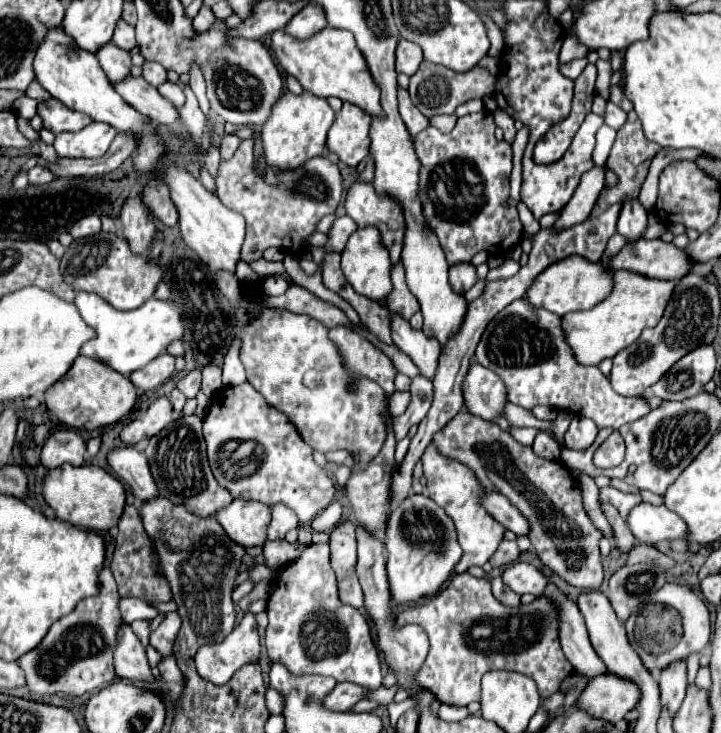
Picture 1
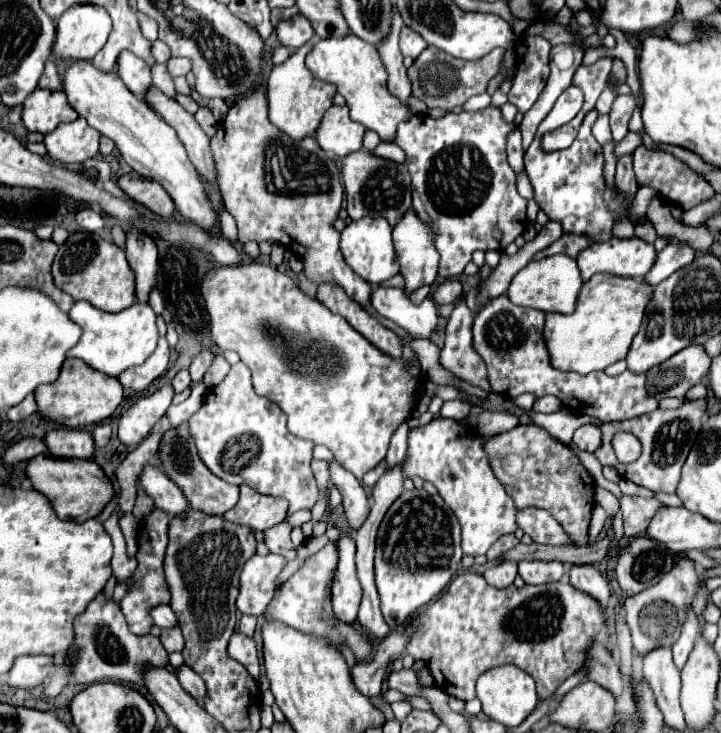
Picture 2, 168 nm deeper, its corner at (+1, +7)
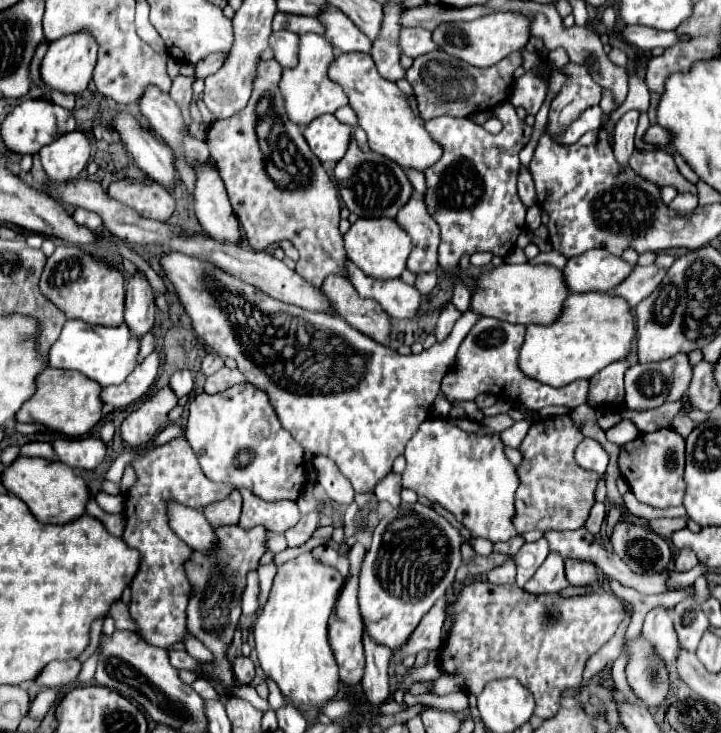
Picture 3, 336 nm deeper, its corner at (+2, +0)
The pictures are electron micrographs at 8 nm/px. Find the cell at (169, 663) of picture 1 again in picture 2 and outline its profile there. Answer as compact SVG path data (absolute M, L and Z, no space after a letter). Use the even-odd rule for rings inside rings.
M181 664L175 672L177 680L181 682L181 686L197 700L201 700L205 696L205 682L187 666L187 664Z

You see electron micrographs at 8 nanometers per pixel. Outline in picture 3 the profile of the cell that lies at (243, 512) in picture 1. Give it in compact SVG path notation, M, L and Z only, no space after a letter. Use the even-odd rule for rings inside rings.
M240 489L244 507L242 507L242 517L240 517L240 527L252 529L256 525L266 527L272 533L284 533L292 525L298 523L300 511L298 505L290 499L280 499L280 501L264 501L258 495L254 495L248 489Z

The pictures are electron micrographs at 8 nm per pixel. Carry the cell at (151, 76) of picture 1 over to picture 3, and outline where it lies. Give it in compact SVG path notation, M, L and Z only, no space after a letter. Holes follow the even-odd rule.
M212 53L212 55L208 55L206 59L202 59L202 61L196 65L196 75L198 75L198 79L204 79L204 77L216 73L216 71L224 65L224 61L226 61L226 57L224 57L222 53Z

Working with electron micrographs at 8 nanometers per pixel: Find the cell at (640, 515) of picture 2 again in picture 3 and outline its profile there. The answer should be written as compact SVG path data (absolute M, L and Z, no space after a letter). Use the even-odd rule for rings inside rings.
M678 517L678 519L652 519L650 521L650 527L658 533L658 535L664 535L664 539L668 539L674 531L680 531L688 525L688 519L686 517Z

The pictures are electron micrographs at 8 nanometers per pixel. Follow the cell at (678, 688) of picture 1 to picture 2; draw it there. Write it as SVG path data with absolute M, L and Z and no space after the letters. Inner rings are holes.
M693 610L689 612L689 620L683 624L683 632L681 632L681 638L673 644L673 660L675 660L675 666L679 670L683 670L693 646L695 646L695 638L697 638L697 618L693 614Z

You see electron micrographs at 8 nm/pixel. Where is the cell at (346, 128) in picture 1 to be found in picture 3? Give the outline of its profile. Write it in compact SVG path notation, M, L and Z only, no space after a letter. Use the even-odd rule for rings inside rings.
M320 115L304 129L304 137L322 163L338 163L348 149L352 127L340 123L334 115Z

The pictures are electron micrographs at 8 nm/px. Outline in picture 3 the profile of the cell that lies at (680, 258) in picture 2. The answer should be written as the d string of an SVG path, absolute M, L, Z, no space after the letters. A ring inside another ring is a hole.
M636 265L634 271L612 291L612 295L622 297L630 305L630 309L634 309L642 299L646 299L656 289L656 283L660 283L664 273L666 271L658 269L656 265L650 267Z

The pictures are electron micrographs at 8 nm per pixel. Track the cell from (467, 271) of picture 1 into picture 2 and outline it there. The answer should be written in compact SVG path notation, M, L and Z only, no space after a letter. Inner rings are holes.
M451 278L451 280L445 280L437 292L435 292L435 300L437 304L449 304L453 302L457 296L461 294L461 282L457 278Z

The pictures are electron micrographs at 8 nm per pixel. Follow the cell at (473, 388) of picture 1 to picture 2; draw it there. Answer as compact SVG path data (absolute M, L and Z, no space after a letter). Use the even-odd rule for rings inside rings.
M465 302L457 304L447 322L447 340L441 350L441 364L459 380L491 392L485 362L481 362L481 356L473 348L471 326L473 316L469 316L469 308L465 308Z

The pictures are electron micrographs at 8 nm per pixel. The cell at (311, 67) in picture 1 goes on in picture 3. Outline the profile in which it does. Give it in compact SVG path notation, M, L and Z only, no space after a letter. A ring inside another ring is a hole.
M348 53L338 55L330 65L330 79L336 81L350 99L350 107L360 119L360 127L368 135L368 145L372 151L396 161L404 169L426 171L440 157L444 147L432 139L424 127L424 119L418 111L418 101L414 97L404 97L396 83L386 81L376 71L376 65L370 55Z

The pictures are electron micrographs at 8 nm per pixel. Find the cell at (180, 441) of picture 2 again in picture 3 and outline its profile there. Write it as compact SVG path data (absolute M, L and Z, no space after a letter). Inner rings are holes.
M234 491L228 499L204 507L202 513L212 523L212 527L222 527L222 525L236 525L240 519L240 509L242 509L242 497L238 491Z

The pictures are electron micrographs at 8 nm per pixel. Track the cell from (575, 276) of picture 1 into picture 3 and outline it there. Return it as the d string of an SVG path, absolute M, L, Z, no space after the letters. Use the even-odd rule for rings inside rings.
M500 265L490 271L482 271L476 279L470 299L470 311L480 317L494 317L518 325L548 325L560 315L560 307L568 295L566 283L562 281L562 271L556 267L532 267L524 265Z

